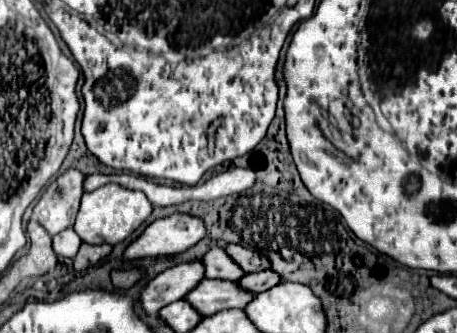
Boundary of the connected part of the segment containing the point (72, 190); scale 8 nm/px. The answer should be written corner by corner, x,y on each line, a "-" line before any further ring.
69,168
65,174
53,178
45,186
39,202
33,208
33,214
51,236
75,224
83,196
83,180
85,176
79,170

